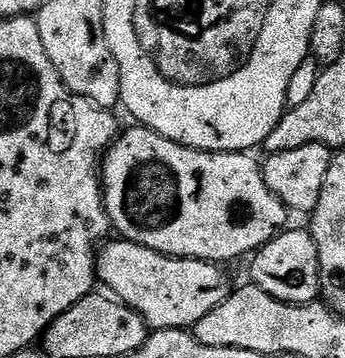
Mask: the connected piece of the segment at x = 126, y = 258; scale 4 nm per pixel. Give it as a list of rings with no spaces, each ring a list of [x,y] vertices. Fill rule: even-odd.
[[[120,238],[110,239],[97,254],[98,281],[102,285],[105,283],[110,288],[108,291],[122,304],[134,308],[153,330],[192,329],[203,314],[209,314],[219,306],[219,302],[227,299],[231,283],[221,268],[224,267],[208,260],[180,260],[164,256],[155,250],[147,250],[147,246]]]

